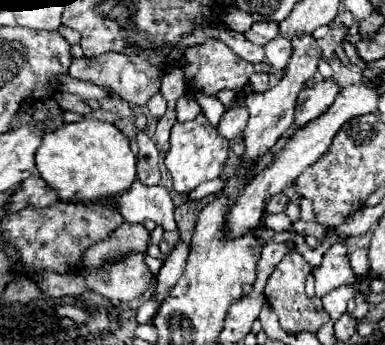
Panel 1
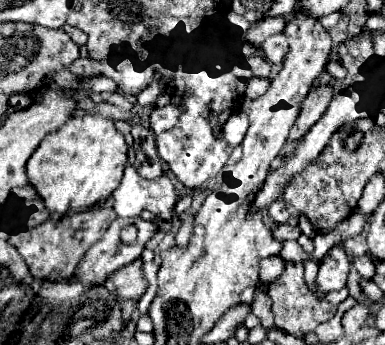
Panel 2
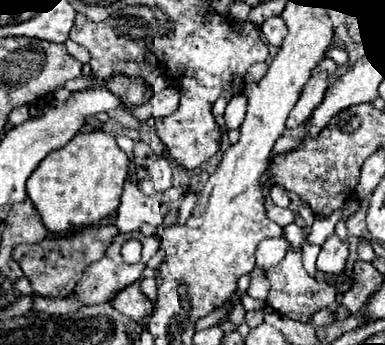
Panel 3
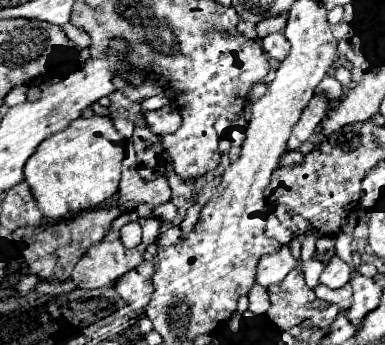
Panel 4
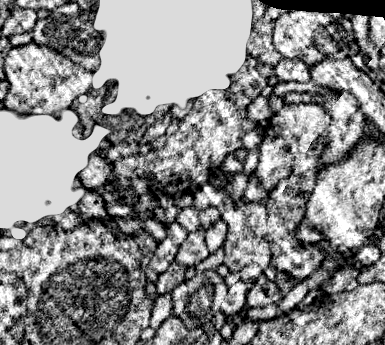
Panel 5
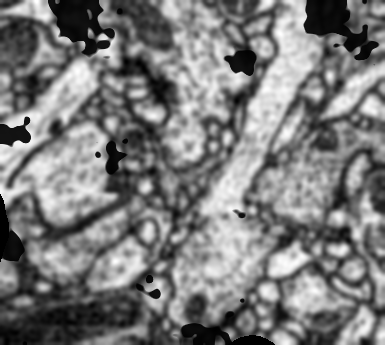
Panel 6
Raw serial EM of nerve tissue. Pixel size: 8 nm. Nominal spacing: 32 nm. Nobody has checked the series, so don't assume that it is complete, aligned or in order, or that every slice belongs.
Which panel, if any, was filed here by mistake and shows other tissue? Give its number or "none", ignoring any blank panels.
5

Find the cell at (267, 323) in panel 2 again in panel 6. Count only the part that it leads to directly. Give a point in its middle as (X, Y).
(270, 292)

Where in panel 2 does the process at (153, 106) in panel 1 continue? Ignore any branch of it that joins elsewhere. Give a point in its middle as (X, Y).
(146, 98)

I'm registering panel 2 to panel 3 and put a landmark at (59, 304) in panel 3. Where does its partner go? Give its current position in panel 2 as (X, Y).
(58, 287)

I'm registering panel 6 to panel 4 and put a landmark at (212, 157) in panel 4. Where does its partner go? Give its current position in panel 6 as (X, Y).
(201, 153)

